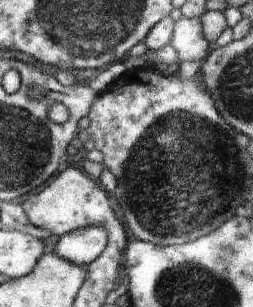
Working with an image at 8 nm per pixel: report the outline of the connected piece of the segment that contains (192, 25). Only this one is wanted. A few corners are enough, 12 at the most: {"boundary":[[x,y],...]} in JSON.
{"boundary":[[201,18],[175,22],[169,44],[178,65],[202,59],[213,47]]}

